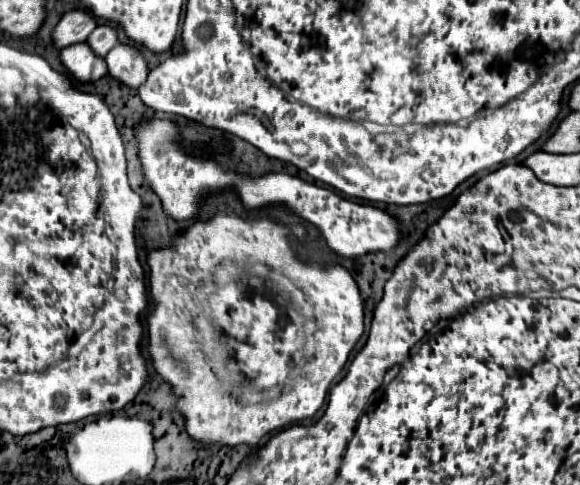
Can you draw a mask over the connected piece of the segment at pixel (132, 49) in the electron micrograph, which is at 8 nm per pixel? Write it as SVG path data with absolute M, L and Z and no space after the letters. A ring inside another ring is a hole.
M116 44L106 54L106 64L108 64L108 72L116 80L120 80L132 88L142 86L148 78L148 64L146 64L142 52L132 44Z

